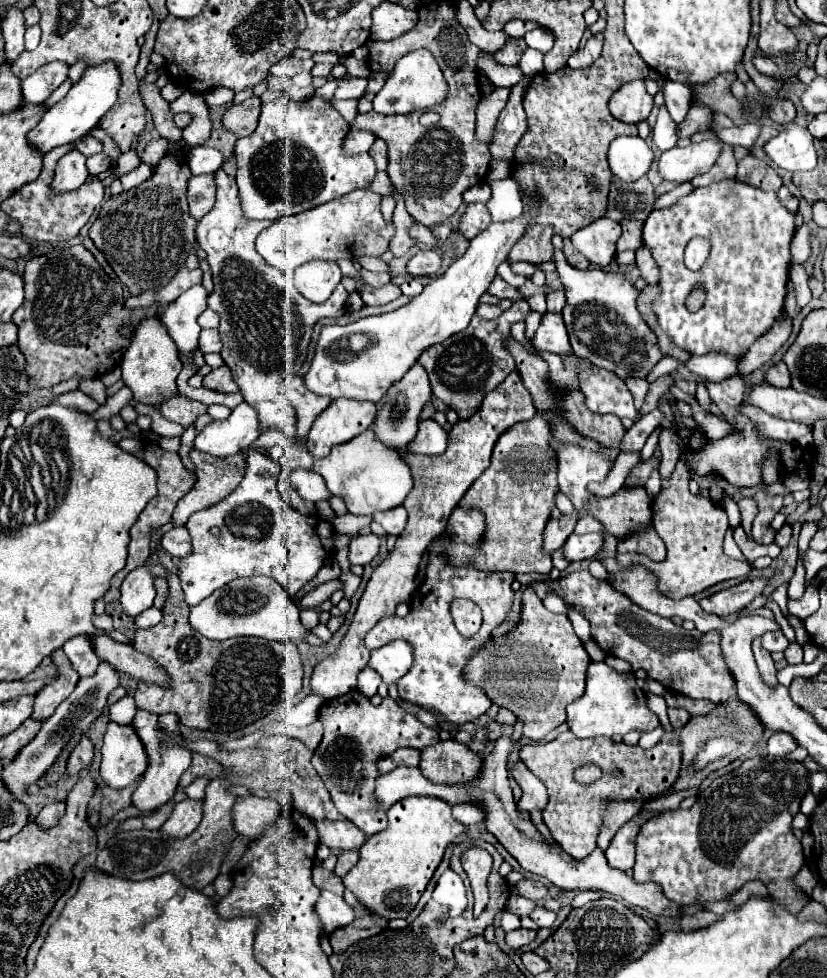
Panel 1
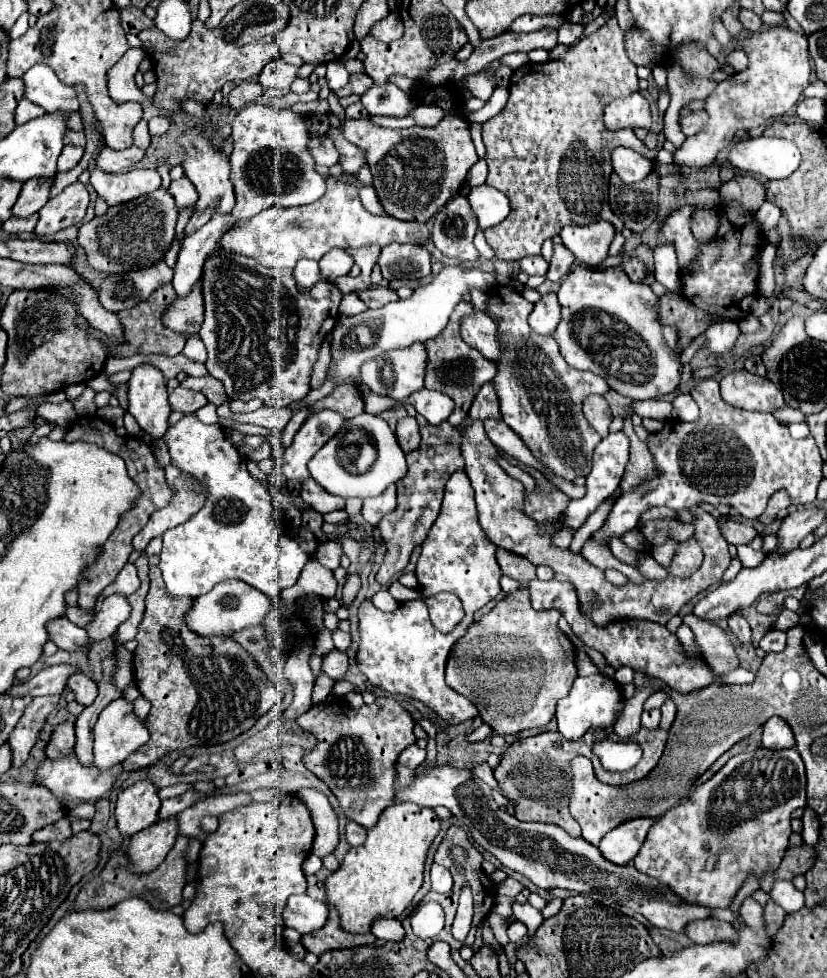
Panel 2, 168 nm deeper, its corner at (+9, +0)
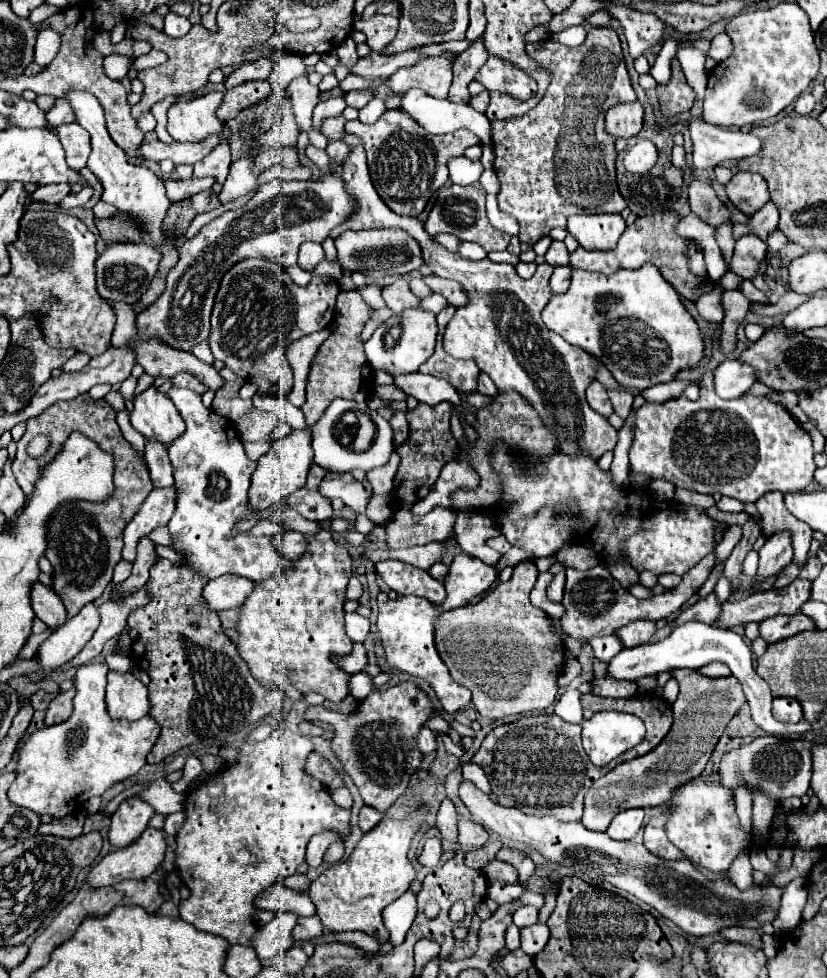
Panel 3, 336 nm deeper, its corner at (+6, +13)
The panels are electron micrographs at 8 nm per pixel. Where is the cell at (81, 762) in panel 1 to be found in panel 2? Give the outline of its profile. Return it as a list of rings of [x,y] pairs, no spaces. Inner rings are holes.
[[[67,719],[53,729],[51,739],[45,747],[45,755],[59,757],[63,755],[63,751],[73,751],[73,745],[75,745],[75,721]]]

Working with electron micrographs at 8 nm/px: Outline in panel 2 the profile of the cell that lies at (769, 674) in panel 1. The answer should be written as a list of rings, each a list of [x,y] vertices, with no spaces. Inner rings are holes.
[[[735,611],[731,617],[727,617],[727,623],[729,623],[729,629],[737,635],[737,639],[743,645],[751,645],[751,627],[745,621],[745,617],[743,617],[741,611]]]

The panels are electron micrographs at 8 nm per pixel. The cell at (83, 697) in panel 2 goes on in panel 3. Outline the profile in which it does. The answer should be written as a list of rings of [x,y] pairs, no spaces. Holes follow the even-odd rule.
[[[104,662],[80,666],[74,678],[74,714],[62,724],[35,730],[18,750],[18,778],[8,790],[8,798],[16,806],[62,818],[78,812],[82,806],[78,802],[102,796],[114,782],[130,778],[146,764],[146,756],[158,740],[160,726],[150,716],[138,722],[114,722],[104,704],[106,674],[108,666]],[[74,740],[80,744],[72,746]]]

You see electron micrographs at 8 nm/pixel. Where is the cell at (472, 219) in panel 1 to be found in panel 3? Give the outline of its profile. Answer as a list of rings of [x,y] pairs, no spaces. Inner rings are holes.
[[[450,184],[438,190],[438,198],[430,210],[428,220],[424,222],[424,230],[430,236],[436,236],[440,232],[446,234],[454,234],[460,240],[468,240],[468,242],[476,242],[480,244],[486,252],[494,252],[494,250],[506,250],[510,236],[502,234],[498,230],[494,230],[486,218],[486,210],[484,210],[484,190],[478,184],[472,186],[458,186],[458,184]]]

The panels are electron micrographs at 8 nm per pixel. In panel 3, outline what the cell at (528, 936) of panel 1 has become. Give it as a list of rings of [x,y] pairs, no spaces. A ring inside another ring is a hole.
[[[522,906],[514,912],[514,924],[518,928],[524,928],[524,926],[530,926],[538,922],[538,910],[534,906]]]

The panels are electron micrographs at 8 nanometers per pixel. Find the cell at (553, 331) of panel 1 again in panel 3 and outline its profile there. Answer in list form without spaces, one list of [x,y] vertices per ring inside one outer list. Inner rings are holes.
[[[558,266],[554,268],[554,274],[550,278],[550,290],[552,294],[562,294],[570,286],[570,266]]]

